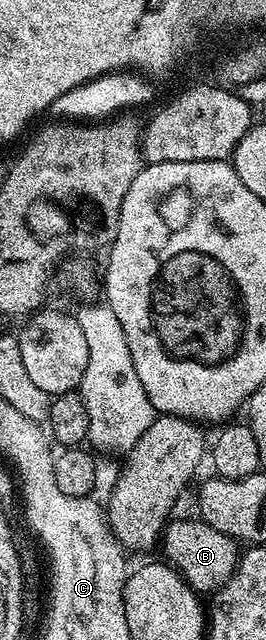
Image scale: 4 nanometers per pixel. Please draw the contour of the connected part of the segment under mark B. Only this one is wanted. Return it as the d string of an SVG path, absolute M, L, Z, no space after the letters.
M202 518L195 520L172 519L163 530L161 549L171 567L178 570L193 591L200 594L214 594L229 582L235 573L241 555L240 545L229 534L221 534L221 530L213 530Z

